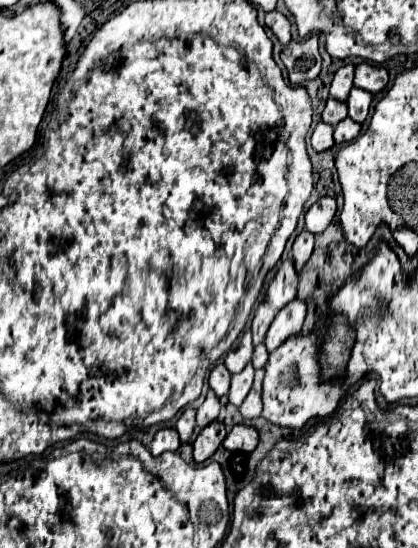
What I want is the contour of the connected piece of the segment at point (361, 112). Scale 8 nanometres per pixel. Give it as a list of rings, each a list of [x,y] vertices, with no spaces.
[[[353,88],[349,92],[349,98],[345,100],[347,104],[347,112],[349,112],[349,118],[355,120],[355,122],[363,122],[369,114],[369,108],[371,108],[371,94],[365,92],[365,90],[357,90]]]

